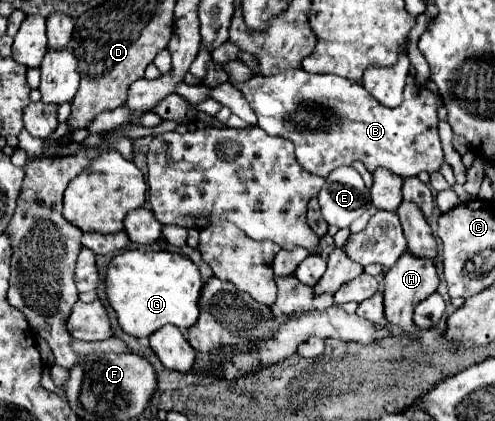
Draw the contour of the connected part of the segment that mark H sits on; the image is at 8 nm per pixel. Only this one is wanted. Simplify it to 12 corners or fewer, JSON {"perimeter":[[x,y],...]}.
{"perimeter":[[404,253],[384,275],[384,313],[418,341],[416,301],[438,289],[432,261]]}

